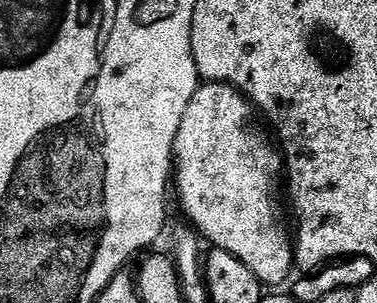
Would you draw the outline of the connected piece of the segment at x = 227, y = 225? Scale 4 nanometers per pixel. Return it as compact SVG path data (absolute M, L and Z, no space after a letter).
M200 83L185 110L185 118L181 118L181 130L177 130L173 188L174 191L175 188L179 191L179 204L183 207L184 214L195 223L195 230L206 243L221 250L229 250L229 254L241 258L241 262L245 262L245 266L257 274L264 286L271 286L292 279L295 250L292 233L287 233L287 224L279 209L279 180L281 184L285 160L280 149L273 143L268 129L261 120L259 125L258 119L260 117L255 105L238 88L231 84Z

